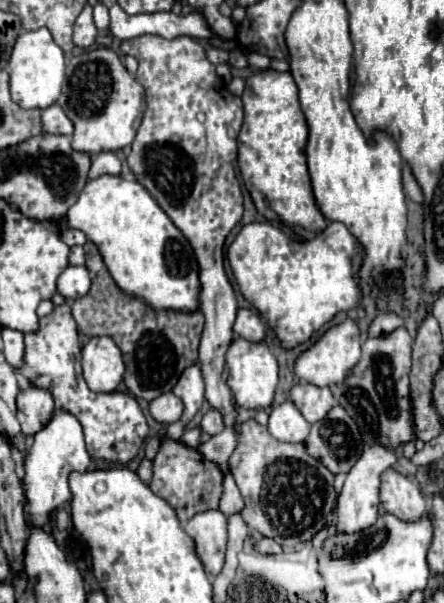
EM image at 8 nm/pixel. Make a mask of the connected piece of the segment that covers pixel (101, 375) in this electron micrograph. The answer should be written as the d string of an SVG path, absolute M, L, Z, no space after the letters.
M92 337L82 347L82 369L92 391L116 391L124 375L124 361L112 337Z

